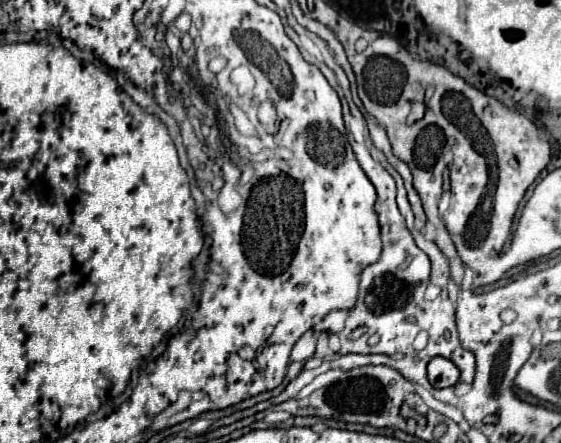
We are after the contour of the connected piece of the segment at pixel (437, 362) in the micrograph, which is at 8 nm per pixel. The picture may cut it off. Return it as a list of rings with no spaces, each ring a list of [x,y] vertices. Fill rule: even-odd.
[[[436,356],[428,362],[428,380],[434,388],[448,388],[460,380],[460,372],[454,362]]]

